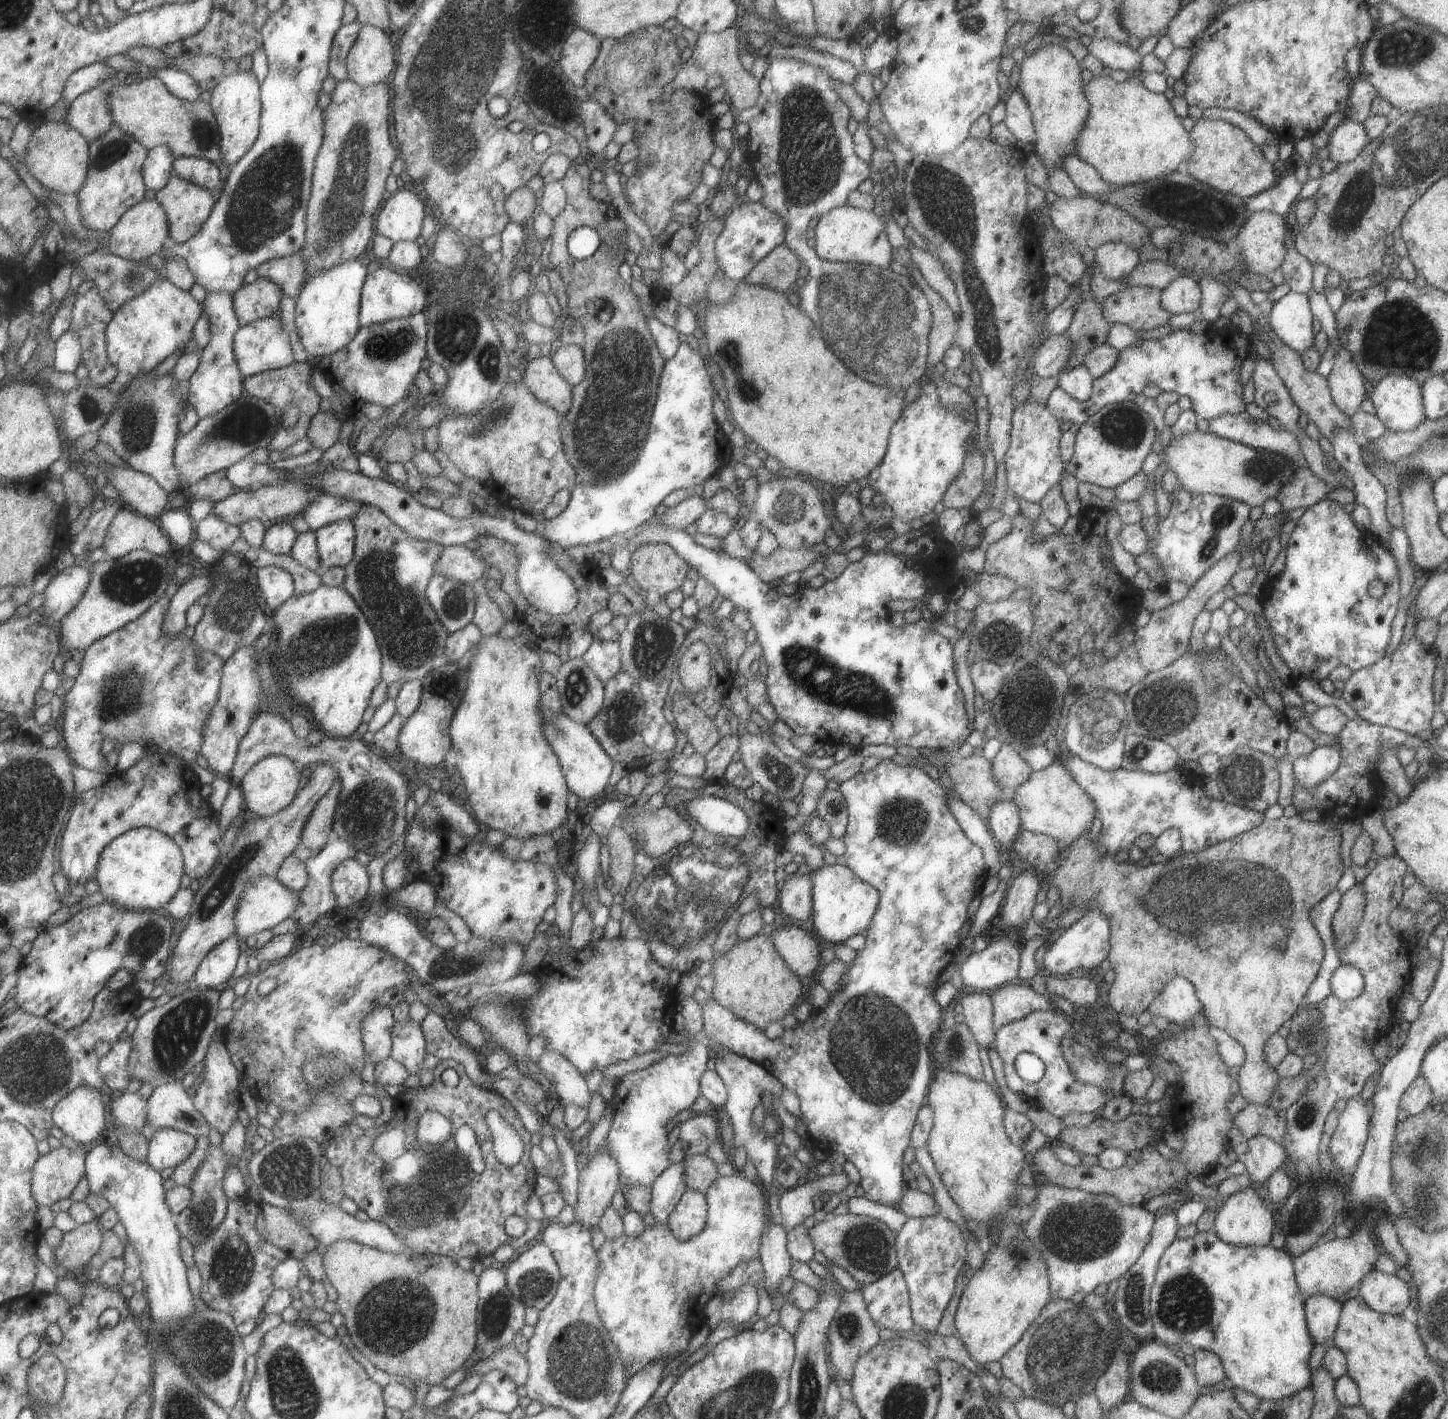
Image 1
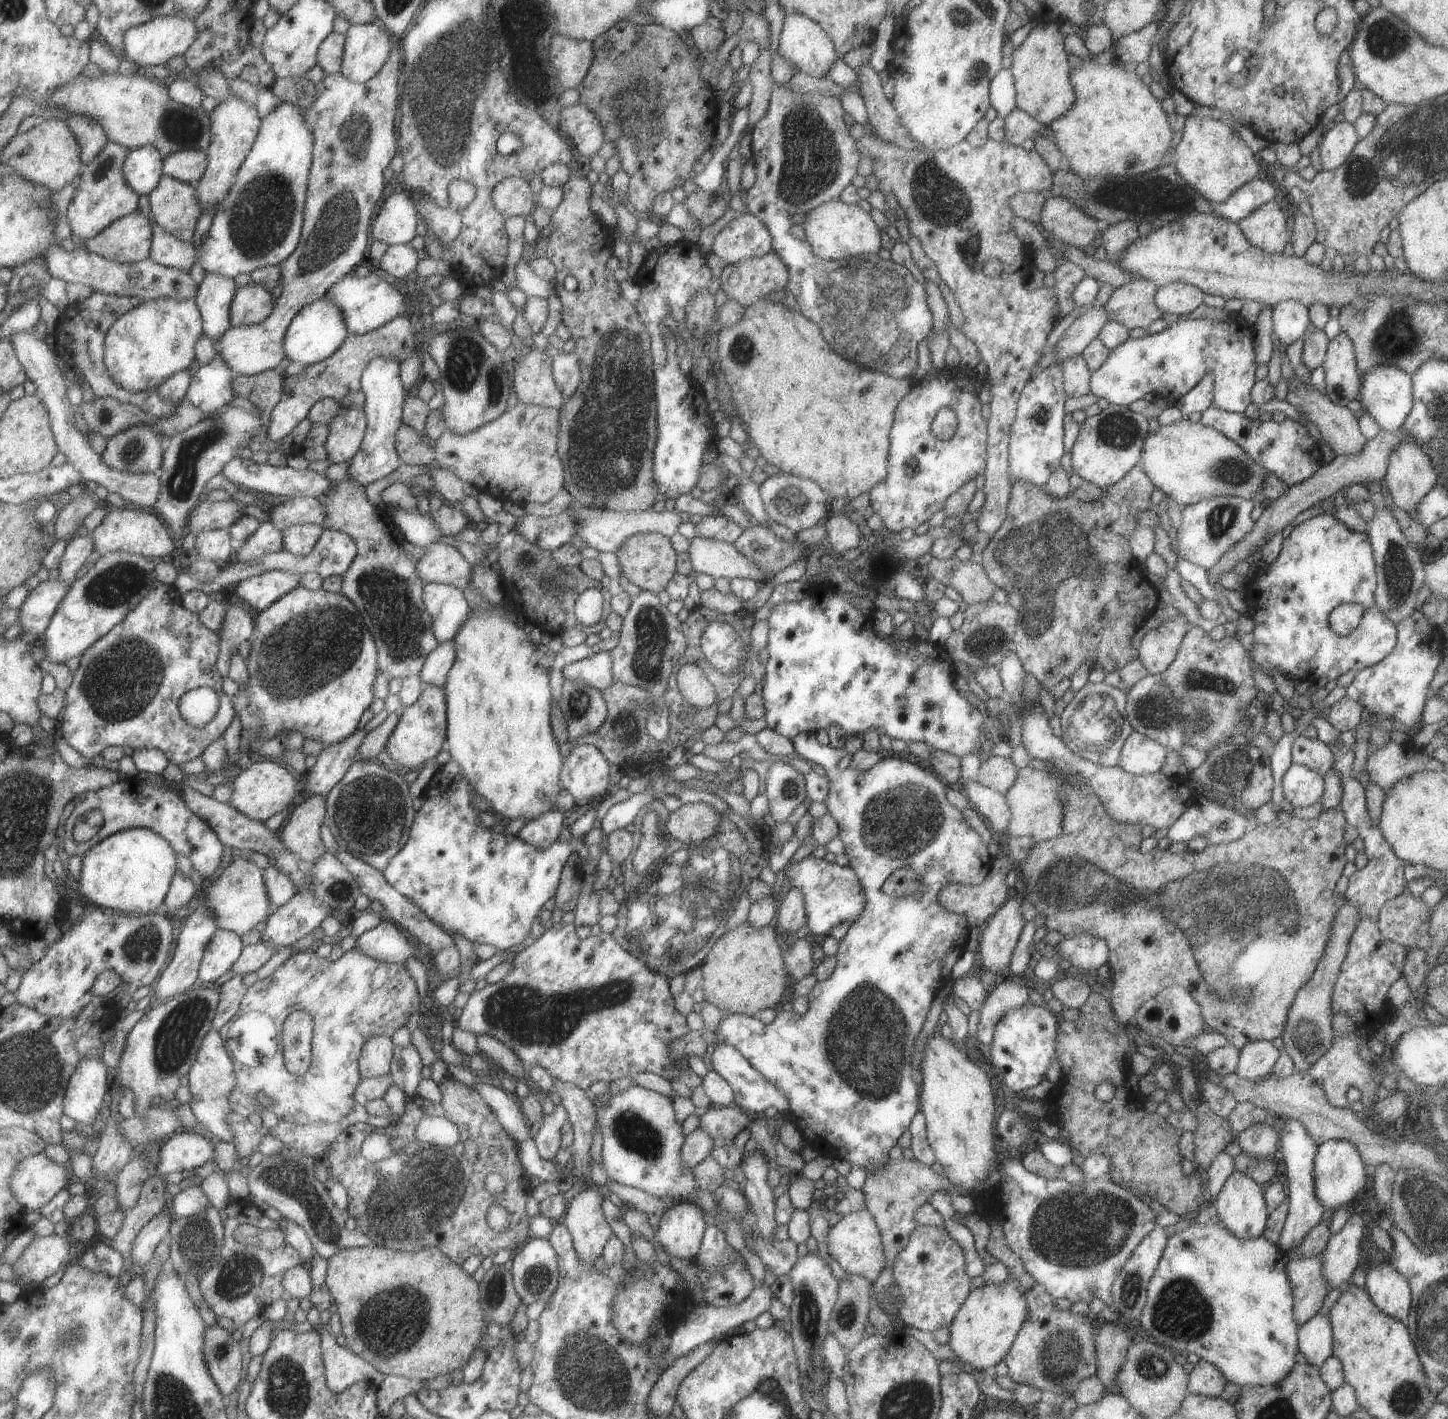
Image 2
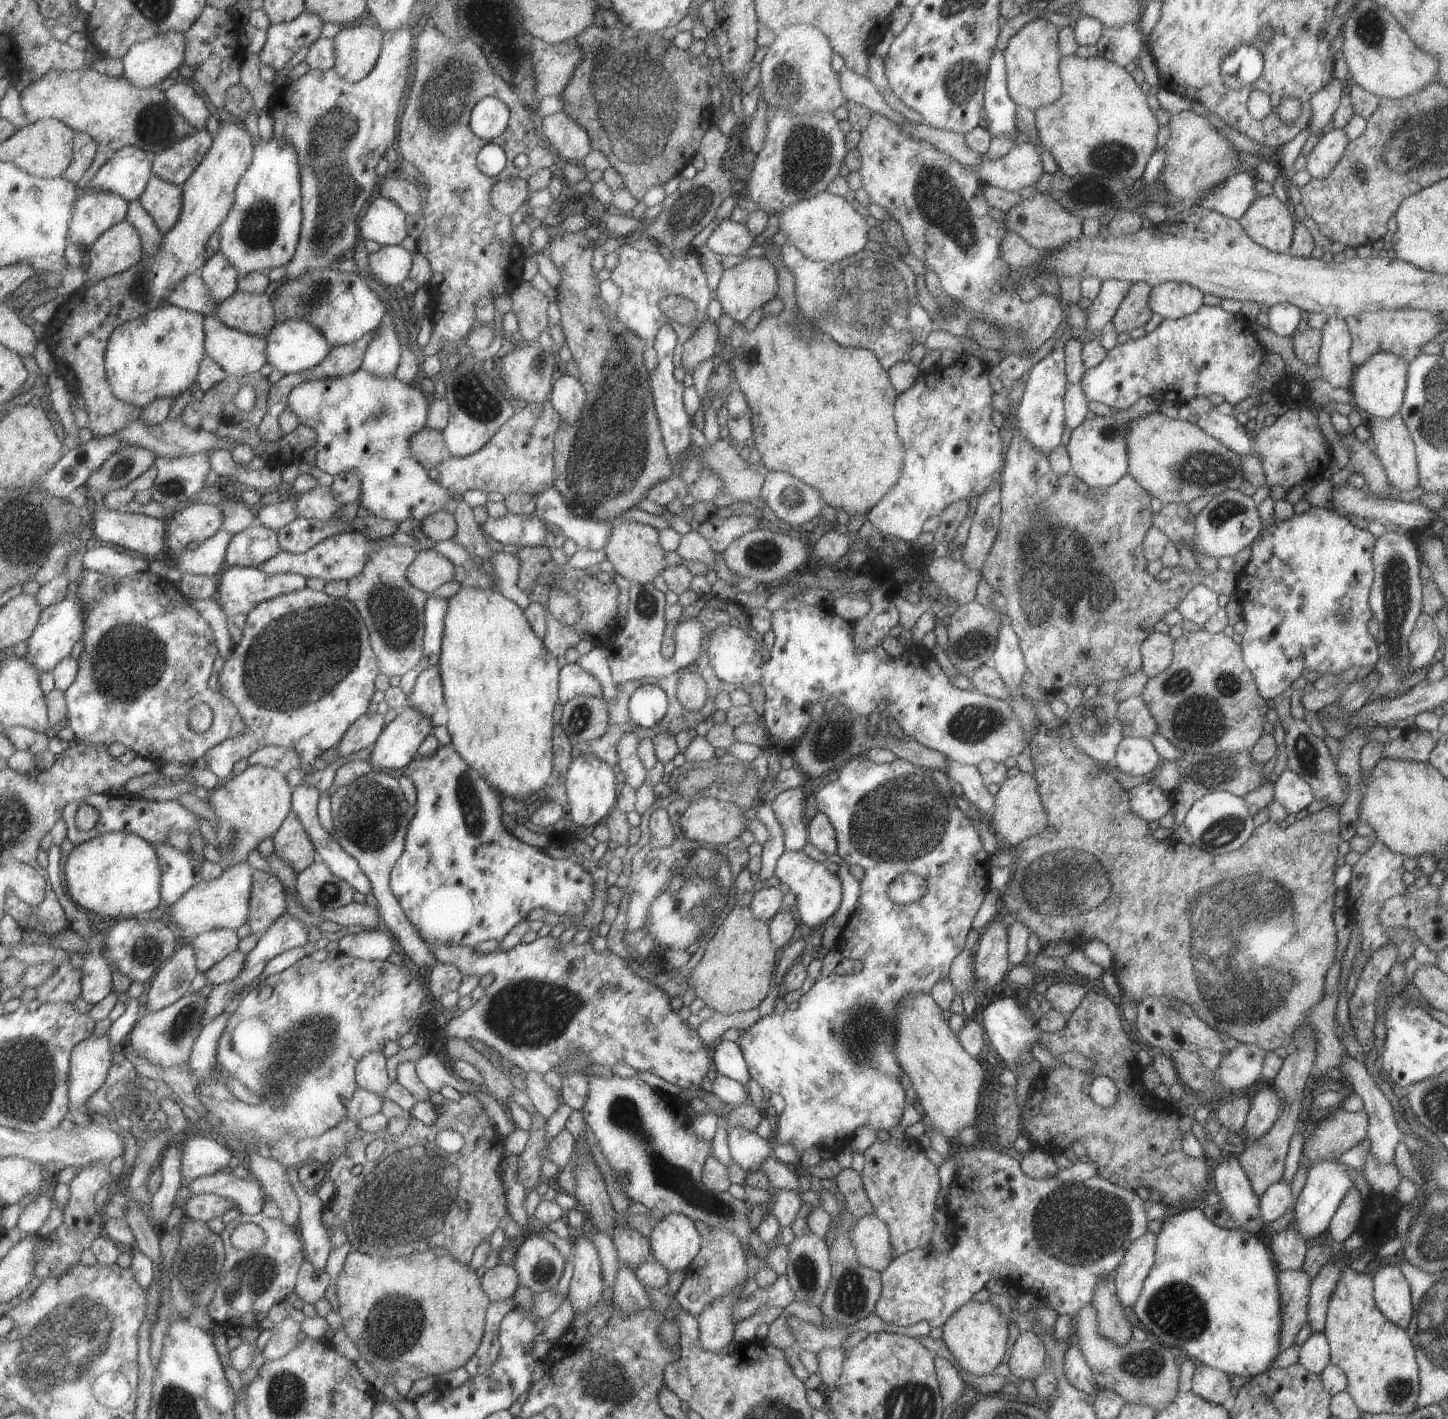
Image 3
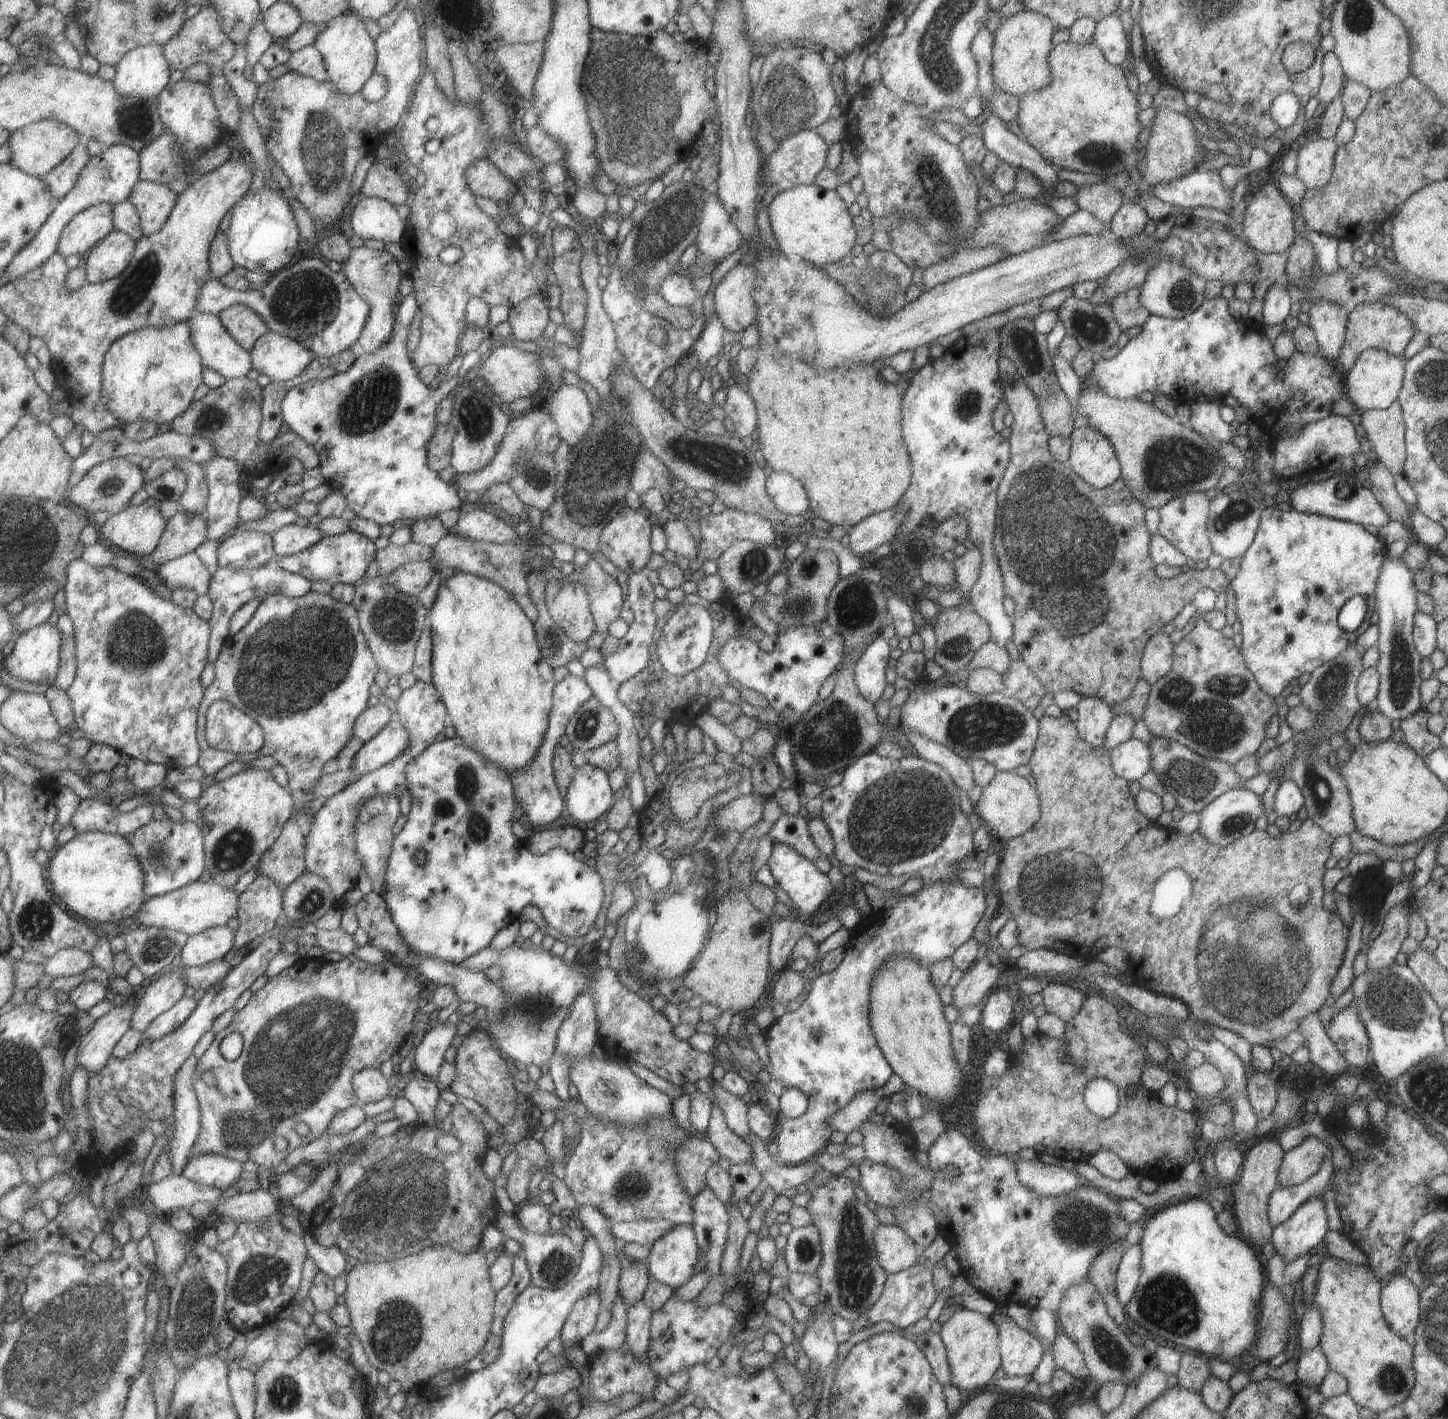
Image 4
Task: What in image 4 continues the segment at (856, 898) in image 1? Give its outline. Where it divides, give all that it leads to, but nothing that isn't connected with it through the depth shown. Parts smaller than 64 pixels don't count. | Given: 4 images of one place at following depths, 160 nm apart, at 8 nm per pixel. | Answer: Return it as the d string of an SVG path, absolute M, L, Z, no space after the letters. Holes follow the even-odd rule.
M775 841L772 848L772 854L766 861L767 866L771 870L771 875L791 899L794 907L799 912L801 919L811 918L819 906L829 898L829 895L834 895L834 888L831 886L829 878L815 868L813 862L804 858L795 852L791 846Z

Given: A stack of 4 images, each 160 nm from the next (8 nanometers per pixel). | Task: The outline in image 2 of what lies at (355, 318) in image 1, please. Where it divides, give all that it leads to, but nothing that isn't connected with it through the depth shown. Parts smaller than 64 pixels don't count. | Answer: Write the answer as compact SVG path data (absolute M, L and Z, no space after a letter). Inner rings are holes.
M325 294L317 302L306 305L298 317L290 326L286 338L287 358L292 362L300 362L308 368L312 365L328 360L350 337L349 328L347 328L347 318L339 304L331 302L331 298Z

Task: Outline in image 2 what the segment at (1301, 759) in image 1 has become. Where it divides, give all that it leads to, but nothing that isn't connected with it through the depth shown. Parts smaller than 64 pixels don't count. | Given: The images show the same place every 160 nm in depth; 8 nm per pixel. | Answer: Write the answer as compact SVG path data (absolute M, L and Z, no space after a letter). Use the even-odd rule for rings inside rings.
M1292 763L1282 779L1283 799L1293 809L1307 807L1321 800L1323 784L1323 775L1317 770Z

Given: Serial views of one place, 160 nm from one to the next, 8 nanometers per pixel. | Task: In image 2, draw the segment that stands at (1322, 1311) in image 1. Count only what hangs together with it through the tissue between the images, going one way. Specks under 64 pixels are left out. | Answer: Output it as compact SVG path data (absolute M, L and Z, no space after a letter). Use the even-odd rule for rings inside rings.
M1317 1312L1297 1330L1298 1351L1313 1367L1319 1367L1332 1356L1332 1331L1329 1314Z

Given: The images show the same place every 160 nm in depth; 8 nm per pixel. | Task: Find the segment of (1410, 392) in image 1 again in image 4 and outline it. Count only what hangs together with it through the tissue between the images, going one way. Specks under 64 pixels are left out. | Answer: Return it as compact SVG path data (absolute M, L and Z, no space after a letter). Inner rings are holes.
M1367 349L1359 354L1351 370L1343 374L1344 395L1357 411L1383 410L1398 398L1405 366L1403 356L1392 356L1382 349Z

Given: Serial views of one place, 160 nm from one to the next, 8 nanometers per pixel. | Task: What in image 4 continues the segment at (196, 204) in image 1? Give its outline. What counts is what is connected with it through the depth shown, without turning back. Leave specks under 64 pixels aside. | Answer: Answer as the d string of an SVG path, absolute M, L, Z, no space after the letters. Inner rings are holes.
M139 180L130 202L137 206L141 226L146 236L159 233L171 217L180 195L167 184Z

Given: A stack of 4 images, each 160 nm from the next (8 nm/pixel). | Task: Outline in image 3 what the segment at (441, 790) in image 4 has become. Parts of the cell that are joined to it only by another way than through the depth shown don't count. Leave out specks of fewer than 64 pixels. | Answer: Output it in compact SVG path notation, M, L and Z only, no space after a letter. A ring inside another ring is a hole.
M451 743L447 746L440 746L436 753L429 758L423 758L418 756L415 761L411 762L405 770L402 771L405 777L408 777L416 786L417 802L416 814L410 822L408 829L408 835L406 836L406 850L403 856L399 858L399 862L392 871L391 888L397 899L401 901L405 914L409 916L409 920L413 922L413 925L421 936L430 946L441 946L441 944L459 944L464 946L475 946L479 942L485 942L487 940L498 940L501 942L509 932L511 928L523 920L527 920L531 912L536 909L549 908L557 914L561 914L563 917L567 917L573 922L579 922L579 918L588 914L589 907L592 905L591 899L593 898L594 890L594 878L589 871L586 870L584 864L573 860L555 859L550 856L543 848L536 848L530 846L515 838L513 832L507 829L503 824L503 794L499 790L495 790L493 786L477 770L473 770L465 760L463 756L455 750L455 746Z

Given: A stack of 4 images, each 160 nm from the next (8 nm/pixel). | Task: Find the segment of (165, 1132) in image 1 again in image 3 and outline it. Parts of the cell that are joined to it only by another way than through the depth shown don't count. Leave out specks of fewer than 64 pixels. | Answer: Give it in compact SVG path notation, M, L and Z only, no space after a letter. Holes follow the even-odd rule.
M215 1135L191 1136L190 1140L184 1143L183 1148L181 1169L186 1183L223 1172L237 1155L220 1137Z

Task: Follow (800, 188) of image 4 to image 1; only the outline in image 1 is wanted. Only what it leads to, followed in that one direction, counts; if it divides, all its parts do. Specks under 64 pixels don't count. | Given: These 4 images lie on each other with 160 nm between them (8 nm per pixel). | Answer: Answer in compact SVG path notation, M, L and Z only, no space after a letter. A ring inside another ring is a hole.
M843 205L818 216L815 226L814 252L824 261L873 264L882 270L889 269L892 247L890 246L882 219L872 211Z

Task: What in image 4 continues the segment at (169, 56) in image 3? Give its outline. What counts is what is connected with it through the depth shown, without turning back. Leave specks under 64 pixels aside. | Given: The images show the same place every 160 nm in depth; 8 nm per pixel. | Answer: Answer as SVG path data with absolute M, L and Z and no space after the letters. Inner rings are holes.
M155 44L135 48L116 67L113 81L123 96L159 97L167 89L171 64L165 45Z

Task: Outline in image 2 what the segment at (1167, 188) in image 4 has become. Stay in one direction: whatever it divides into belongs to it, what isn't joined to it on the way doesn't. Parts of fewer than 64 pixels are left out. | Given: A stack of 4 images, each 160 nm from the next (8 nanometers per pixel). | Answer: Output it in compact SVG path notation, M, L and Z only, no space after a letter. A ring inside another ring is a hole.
M1253 178L1234 191L1223 203L1215 203L1215 215L1237 223L1258 207L1274 200L1279 188L1275 182Z

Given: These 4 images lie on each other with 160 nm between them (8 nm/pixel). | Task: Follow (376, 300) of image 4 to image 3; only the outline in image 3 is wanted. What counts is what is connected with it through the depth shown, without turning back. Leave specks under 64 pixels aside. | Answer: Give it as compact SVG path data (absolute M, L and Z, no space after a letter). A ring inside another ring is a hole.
M390 245L368 256L372 275L386 284L396 287L403 284L413 268L413 253L400 245ZM387 320L377 330L379 336L369 346L362 368L369 370L371 374L377 376L395 376L401 364L403 356L403 346L399 342L397 330L393 324Z

